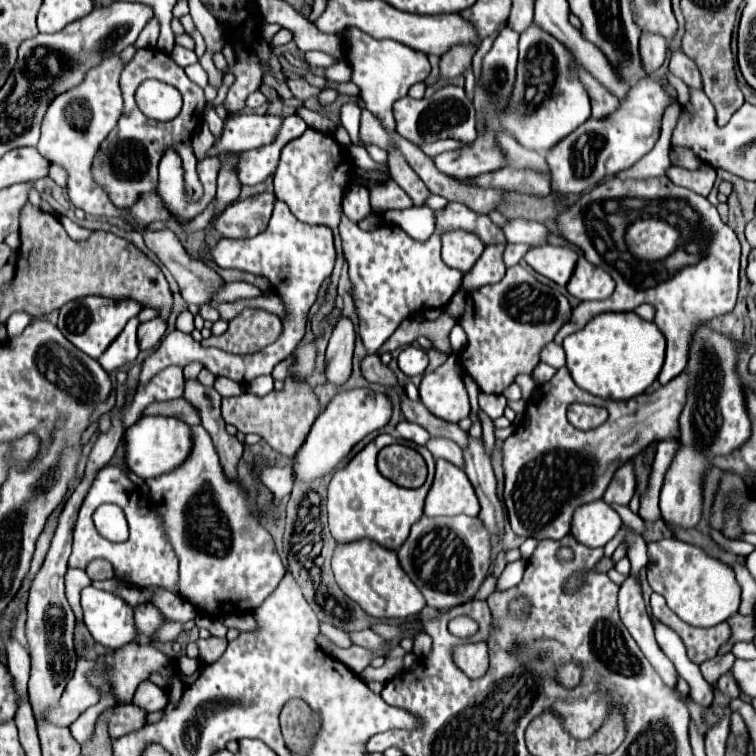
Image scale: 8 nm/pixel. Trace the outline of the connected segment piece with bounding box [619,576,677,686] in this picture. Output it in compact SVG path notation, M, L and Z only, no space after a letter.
M627 576L627 580L621 584L619 616L621 616L623 624L627 626L627 630L631 632L631 636L635 638L635 642L639 644L639 648L643 650L645 658L659 672L663 682L669 686L675 686L675 682L677 682L675 666L671 664L671 660L661 652L661 648L655 642L653 624L651 624L651 618L645 608L645 600L643 600L641 580L635 576Z

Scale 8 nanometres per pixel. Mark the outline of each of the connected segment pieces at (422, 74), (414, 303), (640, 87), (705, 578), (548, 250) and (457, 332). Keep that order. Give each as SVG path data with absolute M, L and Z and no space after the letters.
M347 28L345 34L345 60L351 64L351 82L355 82L361 88L361 98L367 104L367 110L371 110L387 130L395 130L393 120L393 102L407 96L407 90L415 82L423 82L429 72L429 60L427 54L417 52L401 42L395 40L375 40L369 34L361 32L359 28Z
M449 202L443 210L435 211L436 228L432 236L421 244L407 236L395 224L383 224L377 230L365 232L359 224L347 220L341 212L339 232L343 236L345 260L349 264L349 278L353 284L353 302L359 316L359 336L367 354L377 354L385 340L397 330L397 326L407 320L423 314L431 308L445 306L455 290L459 288L463 274L449 268L441 260L441 234L451 229L469 230L476 233L482 242L495 244L505 242L505 236L499 226L495 226L489 216L477 214L463 204Z
M643 76L629 94L619 102L619 108L607 118L589 118L573 130L567 138L563 138L551 152L547 152L547 162L553 176L553 190L557 194L581 194L597 184L613 178L617 172L631 168L637 160L641 160L655 142L661 132L661 116L665 106L669 104L669 96L663 92L661 84L665 78L653 80Z
M665 538L649 542L647 580L649 586L667 600L667 606L691 626L717 626L739 610L741 588L735 580L735 572L725 562L711 558L703 548L681 542L677 538Z
M537 246L531 248L525 254L525 262L539 272L541 276L553 280L559 286L565 286L575 270L577 264L577 254L569 248L559 248L559 246Z
M459 324L451 330L451 334L449 334L449 344L451 344L451 348L453 348L455 354L459 354L459 352L465 348L467 336L465 336L465 332L463 332L463 328L461 328Z

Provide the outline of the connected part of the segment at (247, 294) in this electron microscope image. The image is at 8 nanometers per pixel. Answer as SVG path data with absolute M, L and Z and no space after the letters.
M229 282L229 284L223 286L223 290L219 290L219 294L215 294L211 304L235 302L239 298L255 298L259 294L261 294L261 290L257 286L253 286L253 284L247 284L247 282Z

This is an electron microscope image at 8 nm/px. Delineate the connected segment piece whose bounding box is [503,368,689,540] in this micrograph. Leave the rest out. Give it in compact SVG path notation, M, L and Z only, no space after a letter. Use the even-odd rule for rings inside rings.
M561 368L551 382L537 386L527 402L525 420L503 440L503 502L513 532L537 540L561 540L567 536L575 510L601 500L615 470L623 466L623 462L645 450L653 440L677 436L677 418L685 404L687 384L689 378L683 372L653 394L639 394L631 400L615 402L581 390L569 370ZM575 402L607 408L607 422L595 430L577 430L565 416L567 408Z

